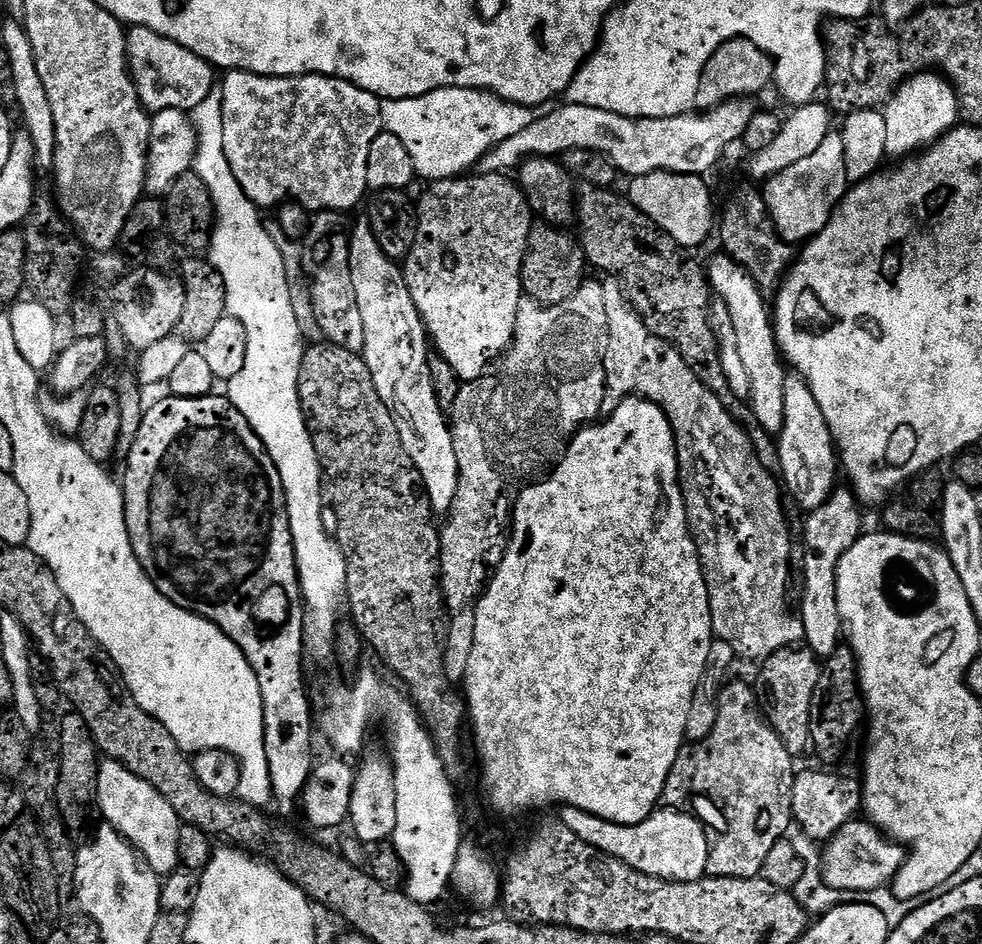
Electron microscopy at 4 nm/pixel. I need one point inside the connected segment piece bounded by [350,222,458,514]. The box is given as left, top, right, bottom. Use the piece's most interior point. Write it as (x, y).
(397, 349)

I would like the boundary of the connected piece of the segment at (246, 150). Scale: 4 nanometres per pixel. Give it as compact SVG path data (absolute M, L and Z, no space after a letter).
M229 71L223 77L222 87L222 146L226 150L226 162L230 162L230 170L234 170L234 178L238 178L238 186L246 190L246 194L261 210L275 210L281 204L289 202L301 204L309 213L317 212L342 212L351 213L351 208L356 208L363 198L364 192L369 191L366 182L366 162L370 162L370 146L374 146L374 138L382 130L380 123L381 99L379 96L362 90L348 80L338 80L335 76L259 76L253 72Z

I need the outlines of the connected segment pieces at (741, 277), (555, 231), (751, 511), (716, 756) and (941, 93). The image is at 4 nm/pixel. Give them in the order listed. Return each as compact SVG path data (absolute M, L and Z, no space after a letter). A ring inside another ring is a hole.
M717 254L706 264L706 275L710 288L719 300L730 310L734 322L735 337L738 338L739 357L750 376L752 394L750 407L758 418L761 428L767 432L779 434L784 425L784 407L786 406L786 369L785 361L776 342L776 329L773 317L764 309L765 295L750 278L747 270L726 255Z
M533 223L532 233L528 236L528 251L524 253L524 265L520 271L520 287L527 299L536 300L545 306L566 302L566 298L570 298L574 294L574 290L578 290L581 284L584 283L586 279L586 273L584 273L584 268L586 269L584 249L580 247L573 237L571 240L564 232L567 231L551 224Z
M608 278L602 283L602 294L606 298L606 322L608 323L608 345L604 355L604 386L609 401L619 402L628 399L629 396L639 396L641 400L654 402L666 414L666 418L672 427L672 433L676 439L676 461L680 467L680 493L684 496L684 505L688 515L688 528L692 532L692 541L700 555L700 565L704 571L704 581L708 587L708 601L710 602L710 614L712 615L712 631L715 639L730 642L730 646L736 651L737 657L743 660L756 660L763 662L768 657L783 648L799 645L804 638L804 627L799 615L788 609L788 563L792 560L792 536L788 533L788 524L784 521L784 504L780 501L782 488L777 477L765 470L762 462L758 462L754 446L750 442L747 431L740 423L722 406L722 402L709 388L697 378L694 370L686 366L682 354L670 342L658 338L647 326L644 325L635 310L633 310L622 291L621 285L615 279Z
M740 680L733 684L725 683L720 689L718 718L714 722L714 730L710 730L704 740L685 743L678 758L674 758L674 766L670 766L666 786L660 795L660 804L665 809L687 812L703 824L708 839L708 876L743 880L755 880L760 876L766 854L770 854L774 842L785 839L786 833L794 824L791 788L798 768L792 764L795 763L790 750L782 746L782 738L774 734L774 730L760 713L753 685L743 684Z
M929 70L909 75L899 90L882 108L886 118L886 157L912 158L941 140L957 127L961 119L956 92L939 71Z

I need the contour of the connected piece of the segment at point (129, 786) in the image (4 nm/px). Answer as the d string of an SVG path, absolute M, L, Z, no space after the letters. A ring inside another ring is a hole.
M105 759L98 770L96 802L101 817L105 816L107 827L121 832L125 840L143 856L156 875L163 878L175 872L178 867L178 830L182 821L150 782L138 778L130 769L116 760Z

